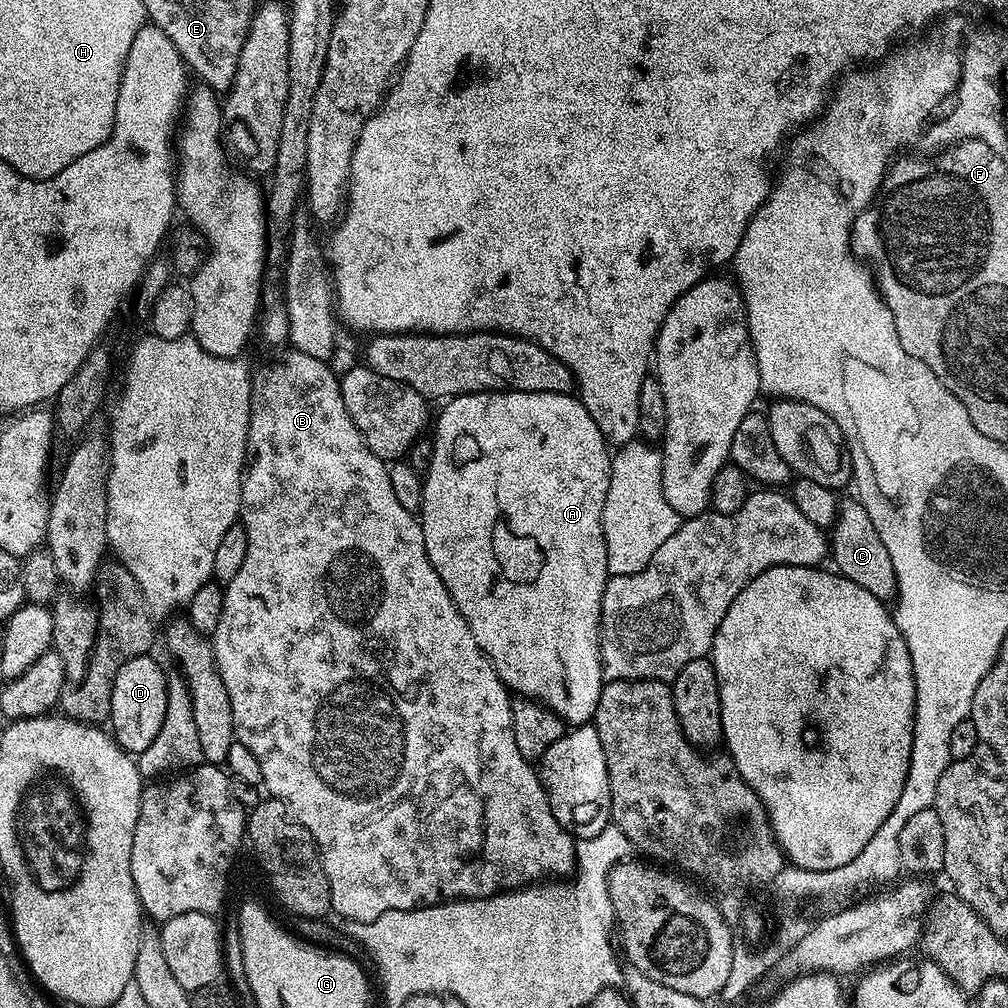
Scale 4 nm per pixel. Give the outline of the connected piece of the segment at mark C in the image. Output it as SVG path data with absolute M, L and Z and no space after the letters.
M858 498L841 499L836 509L836 521L830 529L830 560L835 571L850 582L858 582L862 590L870 590L874 598L885 602L896 595L896 575L894 564L890 562L890 554L886 554L886 546L882 538L878 538L878 530L874 530L874 522L870 522L870 514L866 514L866 506Z

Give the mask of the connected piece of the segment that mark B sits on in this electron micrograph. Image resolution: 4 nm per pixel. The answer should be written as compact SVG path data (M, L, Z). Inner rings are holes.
M295 350L289 351L289 356L281 364L272 364L264 373L255 377L252 386L252 409L250 410L250 426L248 427L248 459L244 465L244 477L240 487L239 523L246 530L246 559L238 574L224 588L224 605L222 619L218 621L218 630L210 637L212 653L216 659L216 669L222 678L222 686L226 686L226 694L230 694L230 710L234 714L234 730L236 743L246 746L254 758L258 758L258 766L262 766L262 784L267 795L274 800L281 800L292 811L292 817L314 838L320 850L320 858L324 861L324 873L330 886L332 912L340 915L341 921L374 922L374 918L382 918L390 910L414 910L429 908L450 900L477 900L483 896L495 896L498 892L510 892L513 888L527 888L529 884L547 881L549 878L568 878L576 871L576 840L554 818L550 810L550 802L540 785L540 773L518 750L518 742L514 742L514 726L512 725L512 701L504 683L498 678L494 666L486 658L486 654L474 642L470 634L470 626L466 626L466 618L454 606L442 578L438 578L438 570L430 566L430 558L426 554L424 531L419 519L410 510L405 510L394 498L394 490L390 486L388 464L371 452L340 397L340 381L333 372L328 360L312 358L308 354Z

